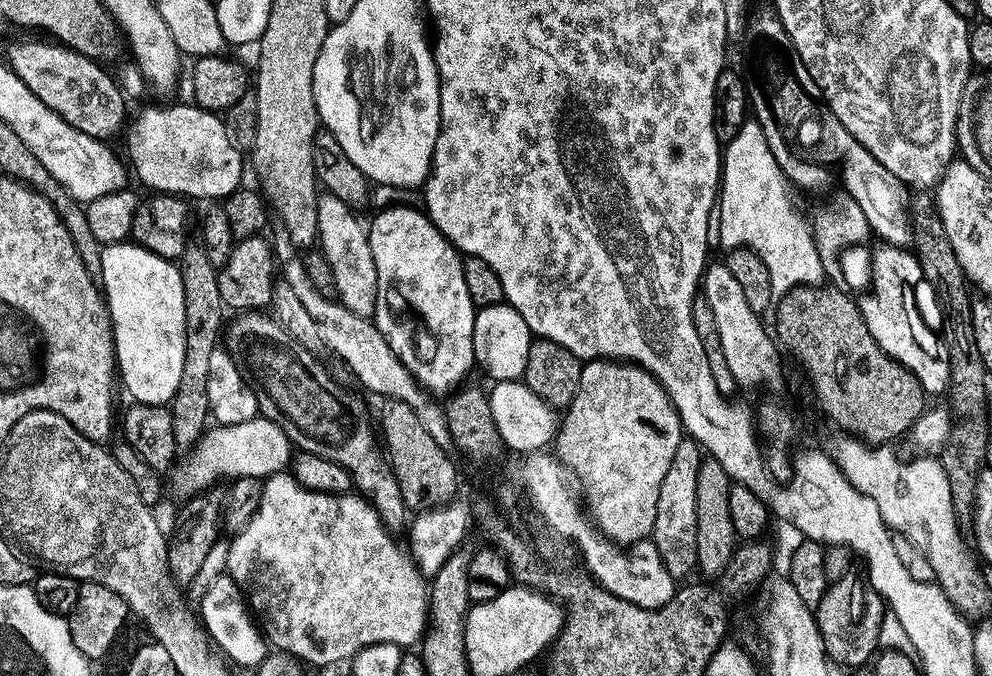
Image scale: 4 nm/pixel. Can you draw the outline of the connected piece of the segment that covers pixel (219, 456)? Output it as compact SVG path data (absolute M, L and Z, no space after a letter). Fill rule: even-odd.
M261 416L249 422L215 425L207 429L193 445L194 460L175 469L174 484L179 492L192 496L219 483L222 479L242 477L265 479L285 471L291 465L292 443L276 423Z

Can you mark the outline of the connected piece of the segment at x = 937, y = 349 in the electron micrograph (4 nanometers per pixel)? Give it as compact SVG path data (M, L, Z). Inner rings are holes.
M880 246L872 256L870 269L870 289L864 297L859 297L860 313L870 330L870 338L882 346L890 358L894 358L920 383L925 394L947 393L950 382L950 362L943 339L932 333L932 328L920 317L916 305L916 283L923 281L922 266L911 251Z

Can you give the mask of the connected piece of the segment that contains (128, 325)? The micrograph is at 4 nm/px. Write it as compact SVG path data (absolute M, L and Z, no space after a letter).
M121 242L109 244L102 251L102 266L98 277L102 285L105 300L108 301L108 312L112 316L112 339L116 341L116 367L118 380L126 391L132 395L131 399L138 404L171 405L174 394L178 390L178 382L182 382L182 362L186 362L186 298L184 297L184 282L179 267L173 261L162 258L150 250L146 250L135 242Z

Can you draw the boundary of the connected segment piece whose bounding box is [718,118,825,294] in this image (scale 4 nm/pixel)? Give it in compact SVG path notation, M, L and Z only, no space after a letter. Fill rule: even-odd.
M749 118L745 120L742 130L722 152L722 175L720 177L720 194L718 197L718 220L720 216L720 244L724 250L741 246L751 248L770 274L773 293L783 294L801 286L816 286L825 279L822 262L819 261L815 246L813 229L804 221L804 216L792 205L792 196L788 193L790 184L780 172L766 144L766 137L758 122Z

